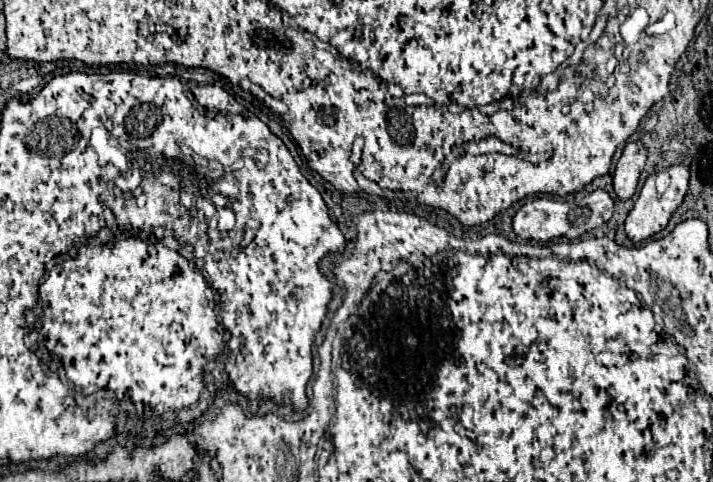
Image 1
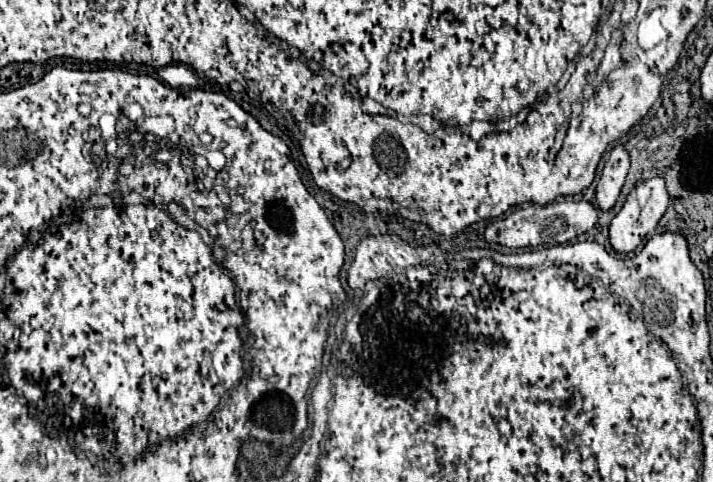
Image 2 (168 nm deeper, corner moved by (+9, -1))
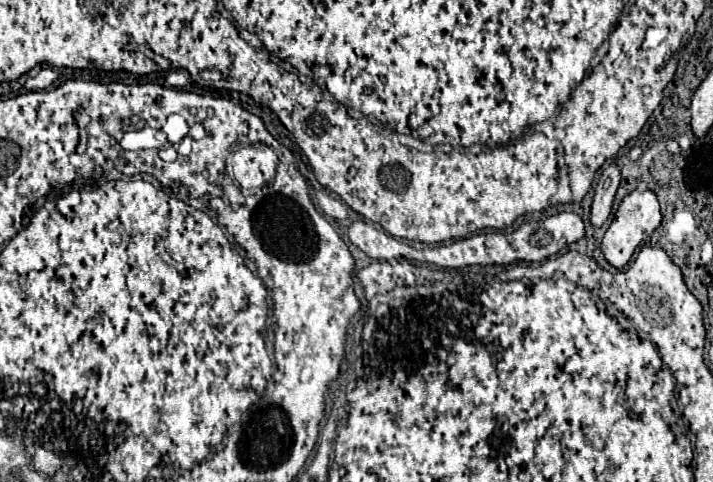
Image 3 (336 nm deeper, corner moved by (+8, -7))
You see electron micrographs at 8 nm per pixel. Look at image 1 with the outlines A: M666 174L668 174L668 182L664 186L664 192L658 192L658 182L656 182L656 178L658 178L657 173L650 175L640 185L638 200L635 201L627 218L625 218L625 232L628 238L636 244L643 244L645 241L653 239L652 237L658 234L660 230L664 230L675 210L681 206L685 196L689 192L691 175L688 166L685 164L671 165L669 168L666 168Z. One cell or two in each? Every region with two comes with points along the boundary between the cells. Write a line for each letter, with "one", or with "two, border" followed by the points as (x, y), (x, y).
A: one

